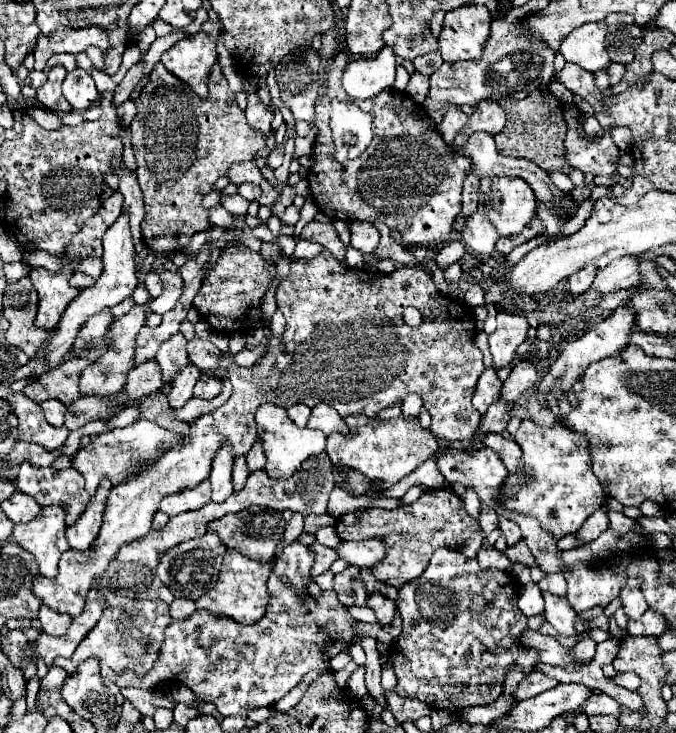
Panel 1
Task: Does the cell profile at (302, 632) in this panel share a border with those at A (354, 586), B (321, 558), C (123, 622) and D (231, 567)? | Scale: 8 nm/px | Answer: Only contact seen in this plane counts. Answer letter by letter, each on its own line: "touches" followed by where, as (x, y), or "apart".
A: touches (337, 599)
B: touches (313, 560)
C: touches (154, 661)
D: touches (239, 622)

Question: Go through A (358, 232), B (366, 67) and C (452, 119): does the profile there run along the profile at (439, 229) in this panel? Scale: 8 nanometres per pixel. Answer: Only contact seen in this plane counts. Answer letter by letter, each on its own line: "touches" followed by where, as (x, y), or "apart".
A: touches (361, 220)
B: touches (358, 98)
C: touches (443, 138)

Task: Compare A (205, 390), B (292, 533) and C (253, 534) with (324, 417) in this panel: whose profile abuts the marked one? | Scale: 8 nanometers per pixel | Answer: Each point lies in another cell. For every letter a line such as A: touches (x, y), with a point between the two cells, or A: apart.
A: apart
B: apart
C: apart

